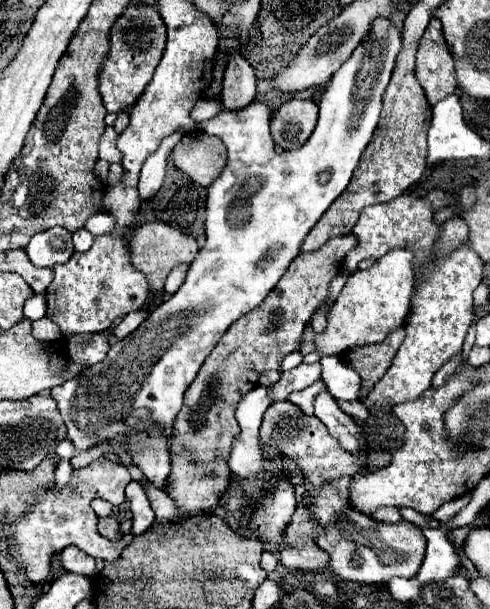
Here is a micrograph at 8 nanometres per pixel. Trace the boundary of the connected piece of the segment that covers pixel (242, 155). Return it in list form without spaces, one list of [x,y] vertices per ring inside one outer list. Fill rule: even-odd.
[[[385,18],[375,20],[367,40],[359,44],[359,48],[351,54],[351,58],[333,74],[331,84],[325,86],[325,92],[319,102],[317,128],[313,136],[297,150],[287,150],[283,154],[275,152],[269,120],[273,112],[265,102],[253,100],[249,106],[241,110],[223,108],[217,116],[197,124],[201,132],[219,136],[229,152],[227,166],[207,190],[205,246],[191,262],[181,288],[169,300],[157,306],[135,332],[131,332],[123,340],[113,342],[109,354],[101,362],[85,368],[79,376],[51,390],[67,426],[67,440],[71,440],[75,450],[87,450],[97,444],[123,438],[129,432],[125,420],[137,408],[145,408],[149,412],[149,422],[137,420],[137,430],[145,430],[147,426],[153,426],[167,434],[171,432],[175,424],[175,416],[183,406],[183,392],[195,380],[203,360],[211,354],[211,350],[217,346],[225,330],[237,318],[251,312],[267,298],[267,294],[285,274],[287,266],[297,258],[303,238],[317,224],[317,220],[323,216],[329,204],[347,188],[353,170],[357,168],[359,158],[377,128],[381,114],[381,98],[391,80],[393,64],[399,50],[401,50],[401,32]],[[169,318],[179,318],[181,322],[171,324],[175,320]]]

